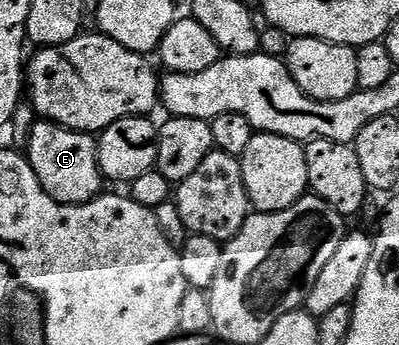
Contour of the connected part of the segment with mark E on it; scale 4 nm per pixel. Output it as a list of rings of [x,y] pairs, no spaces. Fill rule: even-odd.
[[[34,122],[28,133],[26,157],[34,168],[34,176],[38,176],[42,188],[53,200],[67,206],[77,206],[100,197],[106,179],[100,172],[96,143],[93,135],[79,134],[77,130],[67,130],[65,126],[53,122]]]

